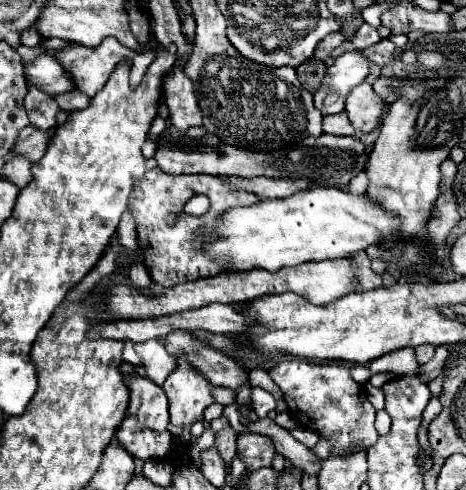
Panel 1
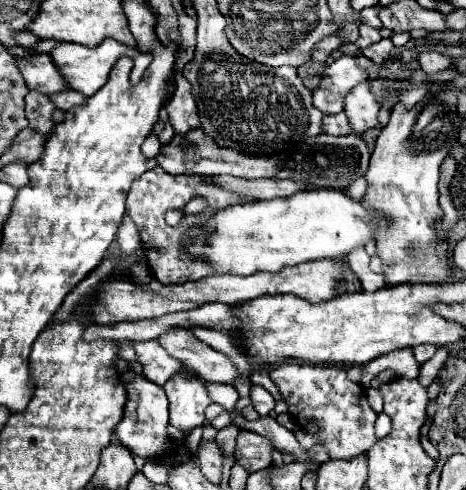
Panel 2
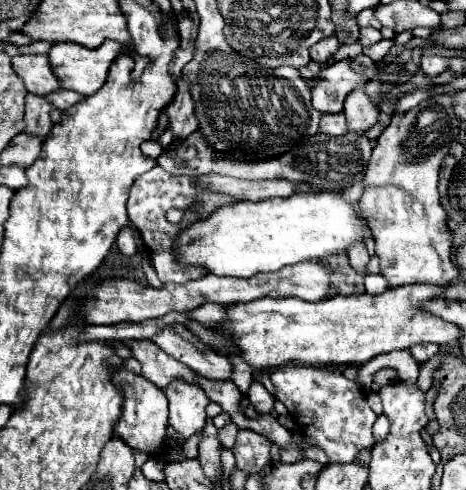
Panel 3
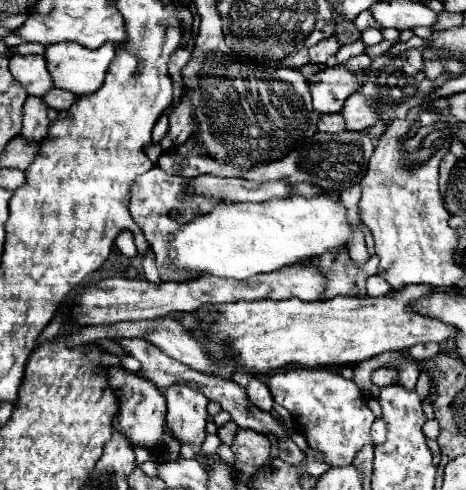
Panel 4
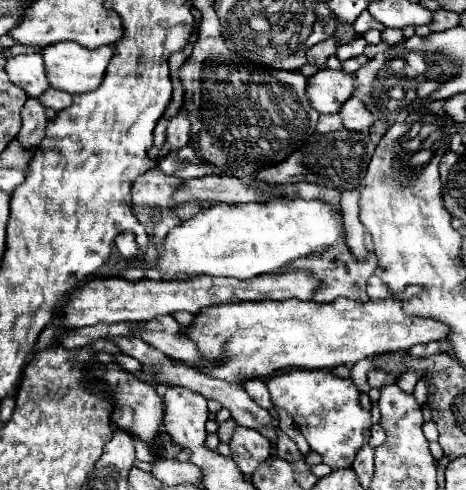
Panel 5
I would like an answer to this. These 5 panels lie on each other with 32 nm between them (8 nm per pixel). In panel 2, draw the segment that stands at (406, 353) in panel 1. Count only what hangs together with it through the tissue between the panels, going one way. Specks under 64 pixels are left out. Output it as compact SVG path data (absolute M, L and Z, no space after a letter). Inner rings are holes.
M402 348L400 352L388 352L388 356L378 356L376 360L370 360L368 364L362 366L362 380L360 380L360 386L368 388L370 386L370 380L382 372L382 370L394 370L398 374L398 378L408 378L408 380L414 380L418 378L418 362L412 354L410 348Z

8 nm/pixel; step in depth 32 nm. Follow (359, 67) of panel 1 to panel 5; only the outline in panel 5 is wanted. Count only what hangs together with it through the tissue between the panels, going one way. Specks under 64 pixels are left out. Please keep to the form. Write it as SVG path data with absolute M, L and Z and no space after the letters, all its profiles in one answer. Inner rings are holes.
M318 70L312 78L308 78L308 98L314 110L320 114L336 114L340 106L352 96L354 78L344 74L342 70Z

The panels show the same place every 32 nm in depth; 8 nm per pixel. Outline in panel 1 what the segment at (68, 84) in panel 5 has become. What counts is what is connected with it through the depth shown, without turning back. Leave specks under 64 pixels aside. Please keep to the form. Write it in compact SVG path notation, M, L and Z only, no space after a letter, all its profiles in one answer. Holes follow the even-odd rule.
M106 38L102 40L100 46L96 48L86 48L86 46L80 46L80 44L68 44L64 48L60 48L56 52L56 60L62 64L62 68L70 74L70 78L74 80L76 88L88 96L94 96L96 92L100 92L108 80L108 76L112 74L112 70L116 68L118 62L122 60L130 60L132 62L132 72L130 72L130 80L132 80L132 86L136 88L140 84L140 80L144 78L150 62L154 60L154 52L152 50L146 50L146 52L138 52L138 50L130 50L126 48L124 44L112 40L112 38Z

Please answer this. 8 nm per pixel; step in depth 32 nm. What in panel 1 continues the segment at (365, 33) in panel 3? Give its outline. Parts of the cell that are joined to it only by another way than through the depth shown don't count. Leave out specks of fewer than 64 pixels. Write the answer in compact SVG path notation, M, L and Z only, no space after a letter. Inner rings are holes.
M362 24L362 26L358 28L356 38L352 40L352 44L354 44L358 50L364 50L364 48L376 44L376 42L380 42L380 34L378 34L378 30L376 30L374 26L370 26L370 24Z

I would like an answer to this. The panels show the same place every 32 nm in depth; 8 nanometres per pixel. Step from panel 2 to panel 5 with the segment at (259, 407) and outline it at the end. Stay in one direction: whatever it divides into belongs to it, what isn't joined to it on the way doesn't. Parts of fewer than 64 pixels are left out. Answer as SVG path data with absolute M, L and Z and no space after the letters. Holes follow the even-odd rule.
M248 380L248 382L244 384L244 388L246 388L248 396L250 396L256 404L260 404L260 406L262 406L262 408L266 408L266 410L270 410L270 408L272 408L268 388L266 388L266 384L264 384L262 380Z

